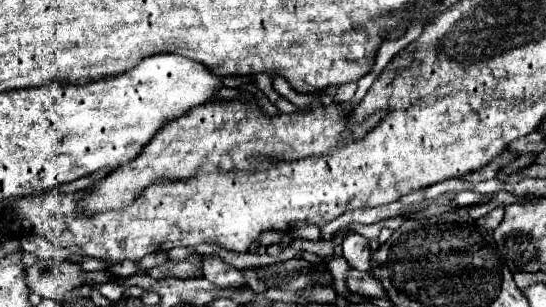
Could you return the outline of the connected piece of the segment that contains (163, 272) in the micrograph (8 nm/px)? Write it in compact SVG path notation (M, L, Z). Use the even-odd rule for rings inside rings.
M191 256L191 258L182 262L168 260L163 266L153 268L153 278L155 280L167 277L195 278L195 276L201 276L201 274L203 274L201 256Z

